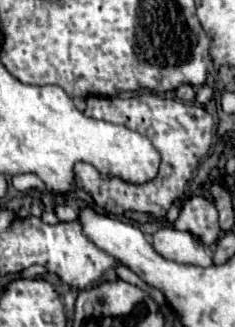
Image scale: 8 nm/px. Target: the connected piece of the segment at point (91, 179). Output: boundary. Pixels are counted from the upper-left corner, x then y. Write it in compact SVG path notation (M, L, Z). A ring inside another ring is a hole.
M143 94L143 96L137 96L137 98L117 98L117 96L113 96L113 98L101 98L101 96L89 96L87 98L85 114L93 116L97 120L107 120L107 122L113 122L113 124L123 124L123 126L127 126L127 128L131 128L131 130L147 136L153 142L153 146L161 152L161 168L159 168L157 178L153 178L151 182L141 184L141 186L127 184L127 182L123 182L119 178L103 176L103 174L99 174L89 164L75 164L77 186L83 188L85 192L89 192L93 196L95 204L101 206L109 216L123 214L125 210L135 210L135 212L147 212L147 214L151 214L155 218L163 218L165 212L169 210L169 206L177 198L183 198L187 182L193 176L193 170L199 166L201 156L205 156L209 152L209 146L211 146L211 140L213 140L213 118L207 114L207 110L203 106L185 104L181 100L163 100L163 98L155 96L155 94Z

